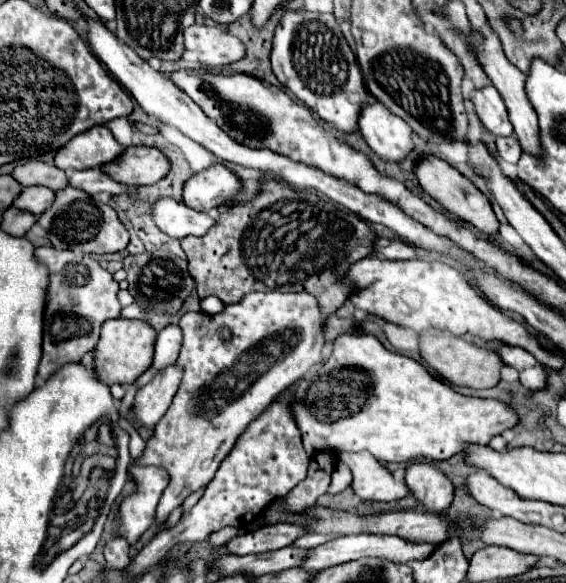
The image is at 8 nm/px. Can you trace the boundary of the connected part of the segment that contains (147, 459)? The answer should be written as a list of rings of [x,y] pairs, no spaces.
[[[265,291],[249,293],[241,303],[227,305],[219,315],[207,315],[203,311],[185,313],[179,319],[179,327],[183,329],[183,347],[177,365],[185,369],[183,381],[171,407],[155,425],[155,435],[147,441],[143,455],[133,461],[135,465],[163,467],[171,475],[171,481],[161,495],[161,503],[157,505],[157,523],[163,523],[187,495],[213,479],[219,463],[231,453],[239,435],[281,391],[303,379],[311,367],[323,361],[321,349],[325,345],[327,319],[323,319],[319,303],[311,293]]]

